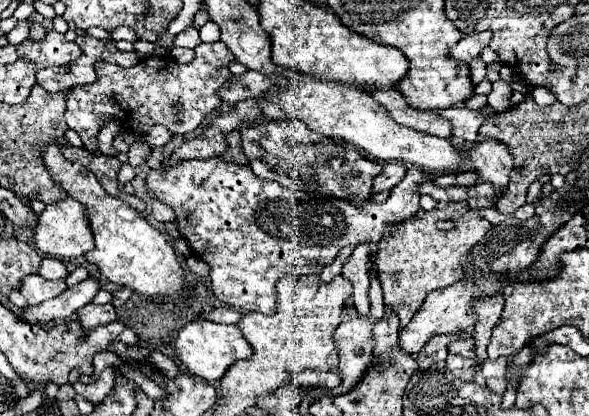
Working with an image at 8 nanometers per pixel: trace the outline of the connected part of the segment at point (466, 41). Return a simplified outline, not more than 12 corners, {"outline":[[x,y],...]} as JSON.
{"outline":[[489,31],[465,35],[449,53],[469,63],[489,45]]}

